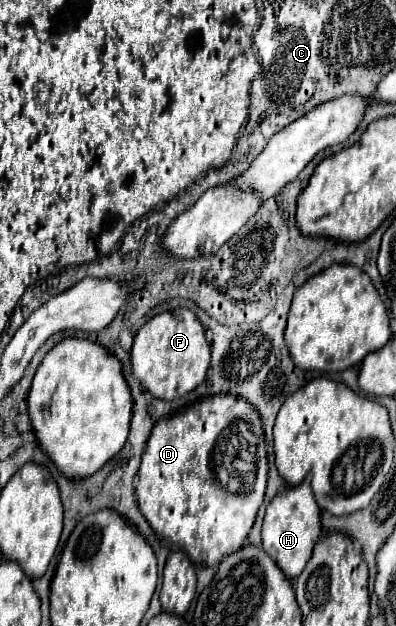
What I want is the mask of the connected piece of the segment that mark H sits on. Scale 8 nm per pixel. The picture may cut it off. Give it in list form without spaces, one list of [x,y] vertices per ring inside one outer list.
[[[308,482],[300,486],[292,486],[280,494],[274,496],[274,500],[266,508],[264,526],[262,526],[262,540],[266,554],[284,570],[288,578],[300,576],[306,562],[312,556],[312,548],[320,536],[320,508],[316,506],[314,494],[308,486]]]

